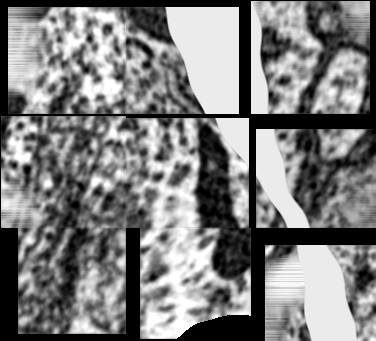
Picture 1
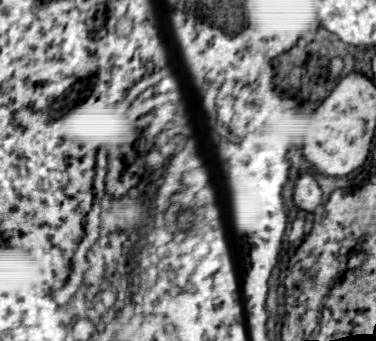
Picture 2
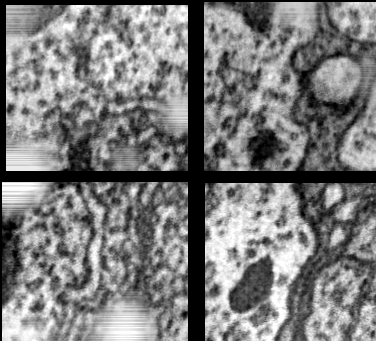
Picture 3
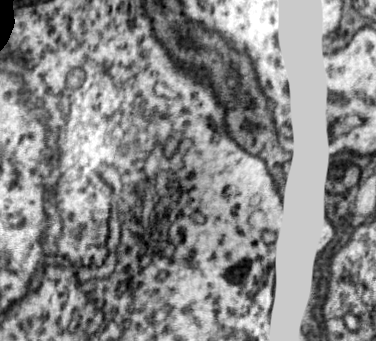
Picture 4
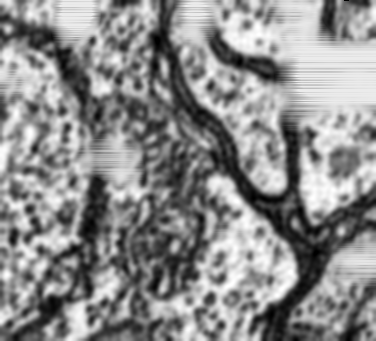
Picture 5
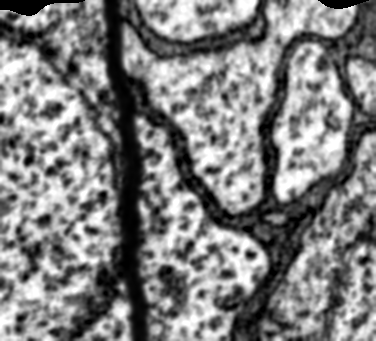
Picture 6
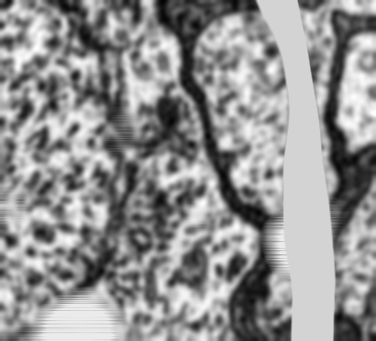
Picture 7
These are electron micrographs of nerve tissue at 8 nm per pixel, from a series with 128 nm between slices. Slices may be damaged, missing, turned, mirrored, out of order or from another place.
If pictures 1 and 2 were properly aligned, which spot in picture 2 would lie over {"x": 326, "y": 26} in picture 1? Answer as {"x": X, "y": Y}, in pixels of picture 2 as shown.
{"x": 327, "y": 70}

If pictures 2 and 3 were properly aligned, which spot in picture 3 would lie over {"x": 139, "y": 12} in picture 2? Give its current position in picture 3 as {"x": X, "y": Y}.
{"x": 108, "y": 48}

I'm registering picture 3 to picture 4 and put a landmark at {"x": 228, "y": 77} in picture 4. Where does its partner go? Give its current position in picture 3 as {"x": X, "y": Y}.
{"x": 233, "y": 87}

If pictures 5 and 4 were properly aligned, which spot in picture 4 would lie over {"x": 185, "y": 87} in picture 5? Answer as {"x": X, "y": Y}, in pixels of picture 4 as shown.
{"x": 161, "y": 50}

